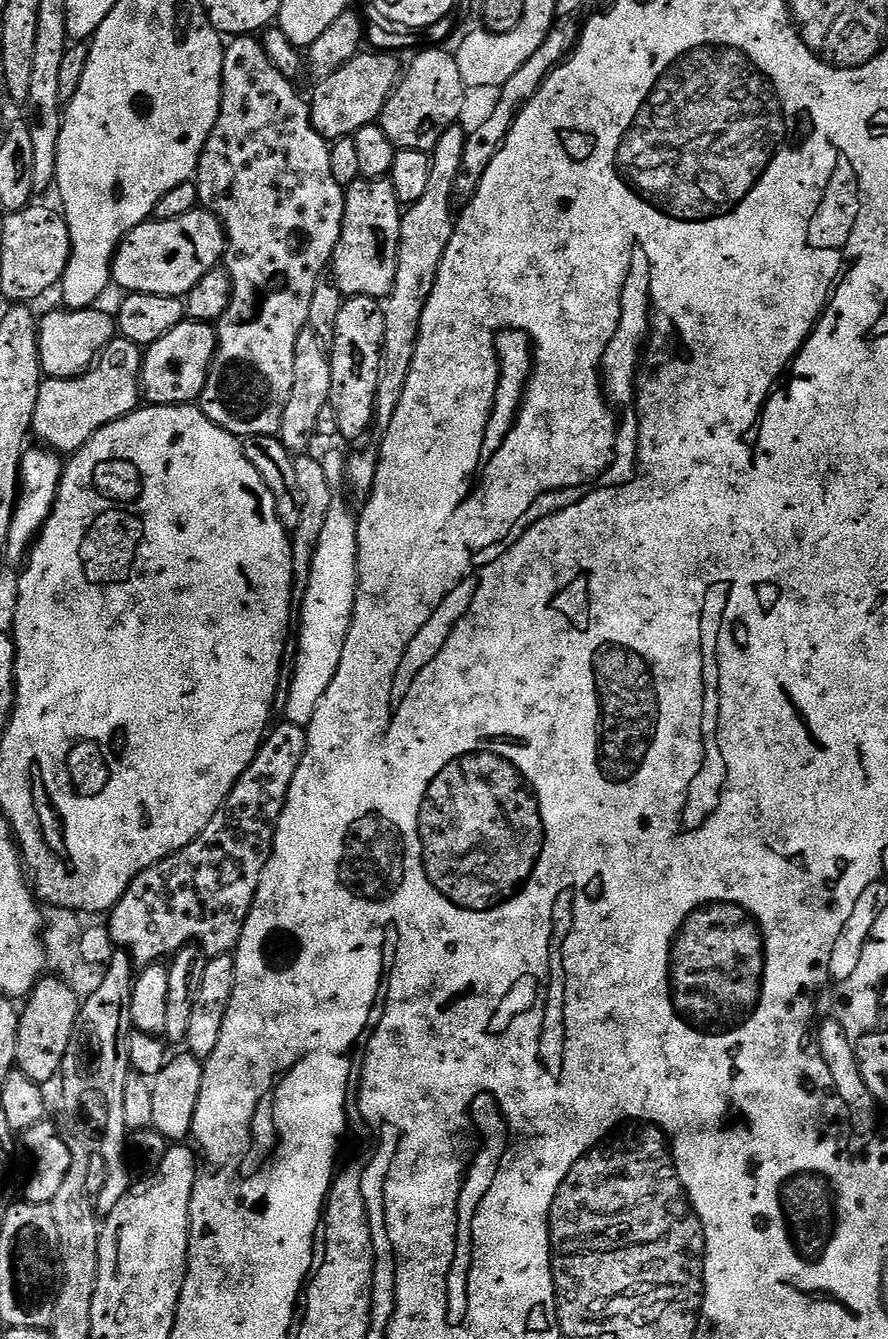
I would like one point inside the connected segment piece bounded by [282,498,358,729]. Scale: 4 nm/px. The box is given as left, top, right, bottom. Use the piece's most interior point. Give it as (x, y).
(325, 614)

